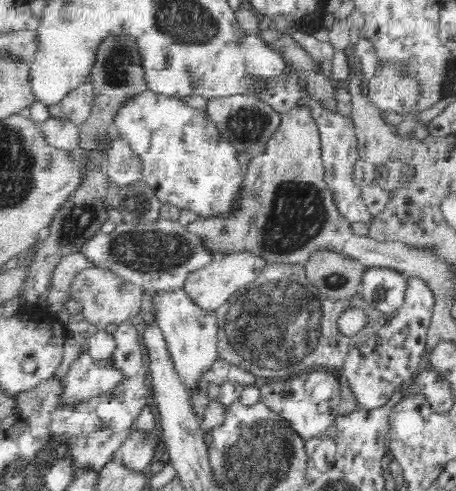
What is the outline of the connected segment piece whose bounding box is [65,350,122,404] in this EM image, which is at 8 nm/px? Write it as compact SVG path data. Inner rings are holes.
M80 350L78 358L70 361L68 366L65 400L69 404L74 404L82 398L100 396L102 392L114 388L120 379L120 373L100 367L87 350Z

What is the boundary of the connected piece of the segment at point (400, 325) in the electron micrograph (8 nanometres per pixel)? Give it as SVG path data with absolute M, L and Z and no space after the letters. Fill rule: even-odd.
M408 278L404 304L393 314L379 336L370 338L362 350L352 350L347 357L342 377L357 401L358 408L370 410L383 406L396 391L402 391L414 382L414 376L423 368L421 352L432 316L433 298L423 282Z

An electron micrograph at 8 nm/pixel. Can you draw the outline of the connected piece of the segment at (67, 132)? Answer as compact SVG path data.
M52 117L41 127L48 146L65 151L68 155L80 147L78 125L70 120Z

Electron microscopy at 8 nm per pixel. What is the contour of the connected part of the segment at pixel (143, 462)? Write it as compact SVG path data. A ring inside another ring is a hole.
M134 430L129 440L120 448L118 463L133 474L147 472L156 442L157 434L144 436Z

